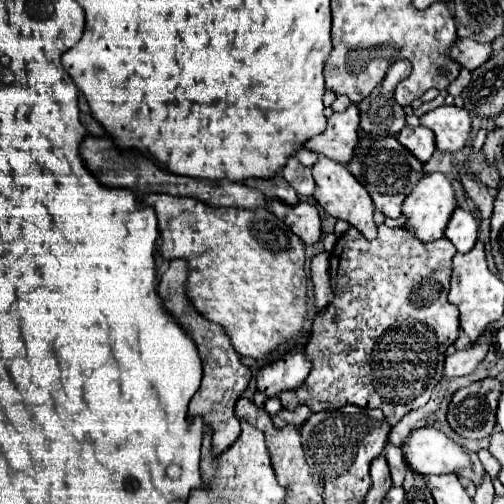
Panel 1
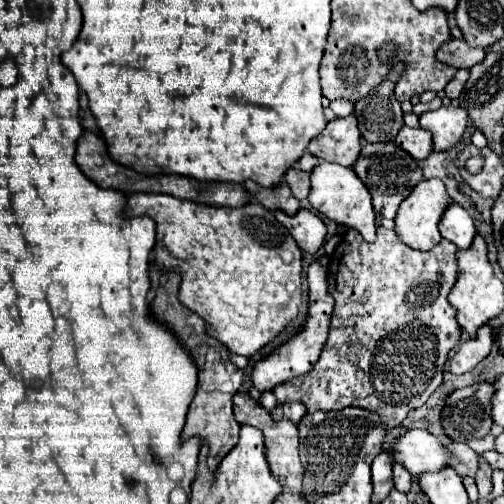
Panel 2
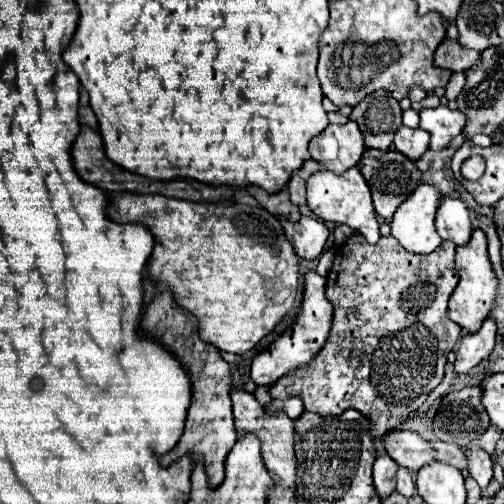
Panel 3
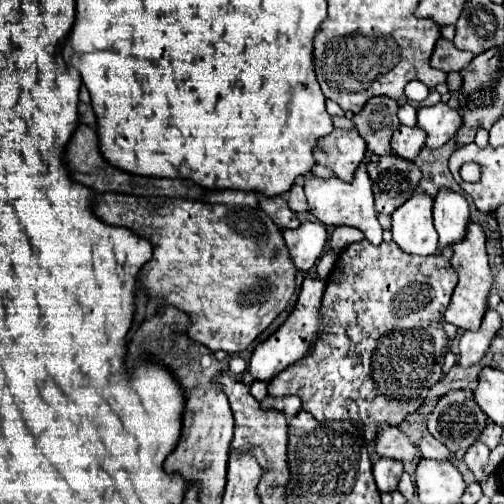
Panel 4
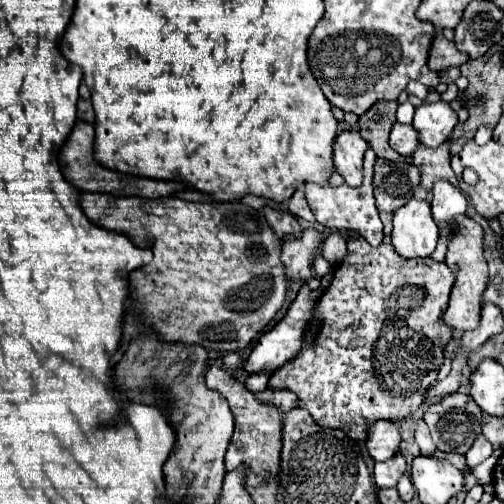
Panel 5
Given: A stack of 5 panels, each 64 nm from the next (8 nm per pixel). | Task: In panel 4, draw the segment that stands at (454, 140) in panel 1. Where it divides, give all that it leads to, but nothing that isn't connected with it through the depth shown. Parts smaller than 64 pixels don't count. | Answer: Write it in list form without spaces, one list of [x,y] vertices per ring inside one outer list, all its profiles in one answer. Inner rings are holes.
[[[438,102],[428,108],[418,108],[416,126],[426,132],[426,146],[434,150],[454,138],[456,130],[462,126],[462,116],[448,104]]]

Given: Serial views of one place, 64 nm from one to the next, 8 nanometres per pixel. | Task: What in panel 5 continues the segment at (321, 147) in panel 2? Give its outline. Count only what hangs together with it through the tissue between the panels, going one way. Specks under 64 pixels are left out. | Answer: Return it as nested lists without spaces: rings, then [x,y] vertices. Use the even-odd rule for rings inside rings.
[[[340,132],[334,144],[334,166],[340,176],[344,176],[346,184],[356,188],[362,184],[362,160],[368,142],[358,136],[358,132]]]

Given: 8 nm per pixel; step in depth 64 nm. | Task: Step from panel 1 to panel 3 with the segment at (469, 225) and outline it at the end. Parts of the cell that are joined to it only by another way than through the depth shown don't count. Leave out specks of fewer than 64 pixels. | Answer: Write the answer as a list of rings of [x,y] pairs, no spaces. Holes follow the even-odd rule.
[[[444,196],[436,212],[436,230],[442,240],[452,240],[454,244],[466,244],[472,234],[470,214],[460,198]]]

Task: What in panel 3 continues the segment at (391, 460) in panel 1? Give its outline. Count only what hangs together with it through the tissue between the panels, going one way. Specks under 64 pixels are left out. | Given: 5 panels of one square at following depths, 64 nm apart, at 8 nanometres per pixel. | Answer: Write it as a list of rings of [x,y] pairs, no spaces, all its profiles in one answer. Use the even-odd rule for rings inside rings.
[[[406,468],[398,470],[398,488],[396,490],[406,498],[410,498],[414,494],[414,482],[412,482],[412,476]]]

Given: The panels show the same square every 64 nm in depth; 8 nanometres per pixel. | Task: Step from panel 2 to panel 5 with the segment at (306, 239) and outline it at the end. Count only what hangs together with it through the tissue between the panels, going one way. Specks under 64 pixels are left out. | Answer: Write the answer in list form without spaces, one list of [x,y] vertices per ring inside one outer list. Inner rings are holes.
[[[304,230],[300,238],[288,236],[282,246],[282,264],[286,270],[288,280],[292,282],[304,282],[310,290],[318,288],[318,280],[312,276],[312,260],[316,254],[316,248],[320,244],[318,230]]]

